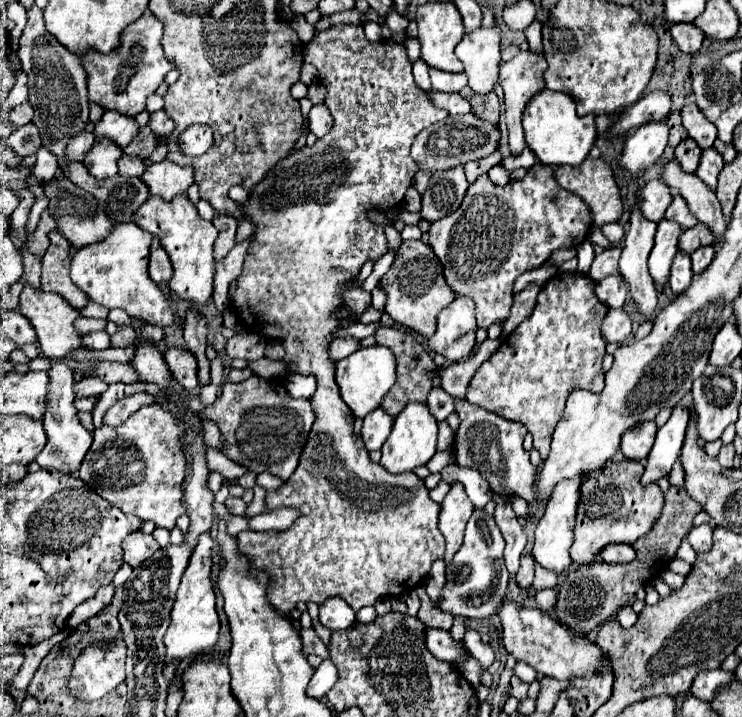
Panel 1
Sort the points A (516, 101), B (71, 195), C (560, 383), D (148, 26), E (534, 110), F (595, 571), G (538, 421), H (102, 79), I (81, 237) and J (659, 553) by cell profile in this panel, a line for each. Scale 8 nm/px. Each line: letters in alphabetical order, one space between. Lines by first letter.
A
B I
C G
D H
E
F J

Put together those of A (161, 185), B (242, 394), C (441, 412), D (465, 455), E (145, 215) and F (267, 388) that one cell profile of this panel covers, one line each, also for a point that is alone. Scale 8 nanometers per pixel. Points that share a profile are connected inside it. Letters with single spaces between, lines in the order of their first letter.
A
B F
C
D
E

